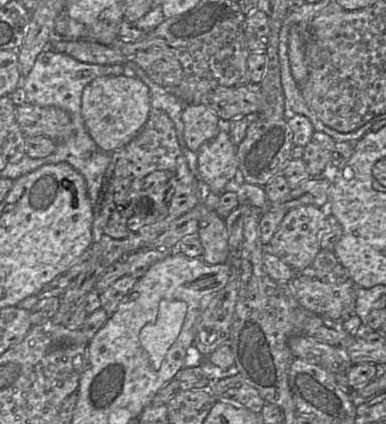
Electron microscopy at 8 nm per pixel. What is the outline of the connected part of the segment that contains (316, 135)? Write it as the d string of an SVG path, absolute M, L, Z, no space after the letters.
M314 131L309 142L303 147L302 155L310 177L323 174L331 160L334 146L335 141L329 135Z

